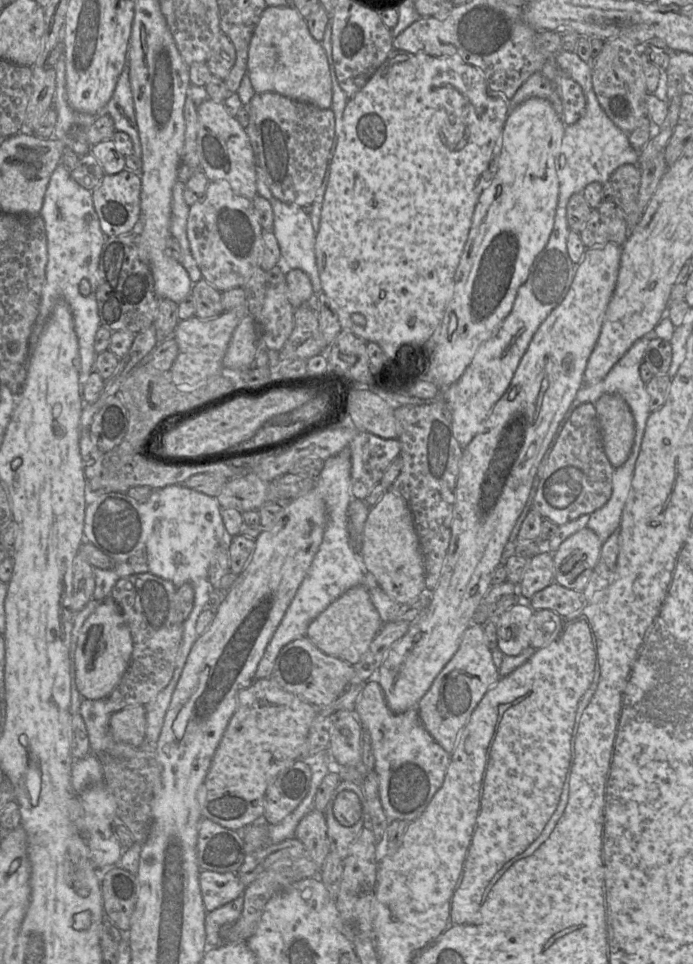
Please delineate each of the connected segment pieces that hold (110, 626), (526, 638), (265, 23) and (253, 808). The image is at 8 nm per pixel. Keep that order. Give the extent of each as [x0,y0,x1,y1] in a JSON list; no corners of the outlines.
[[75,597,133,700],[495,604,534,656],[247,6,332,108],[198,678,317,831]]

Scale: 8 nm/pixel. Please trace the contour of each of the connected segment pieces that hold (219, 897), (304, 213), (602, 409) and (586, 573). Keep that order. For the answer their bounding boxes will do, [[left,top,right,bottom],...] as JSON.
[[200,871,246,911],[255,161,322,294],[596,394,635,468],[553,527,602,592]]

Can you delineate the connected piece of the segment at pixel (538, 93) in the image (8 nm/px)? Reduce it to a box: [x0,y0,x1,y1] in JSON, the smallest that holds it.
[509,72,563,118]

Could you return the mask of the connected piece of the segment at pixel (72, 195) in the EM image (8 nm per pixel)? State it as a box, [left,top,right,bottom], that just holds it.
[29,163,107,385]

